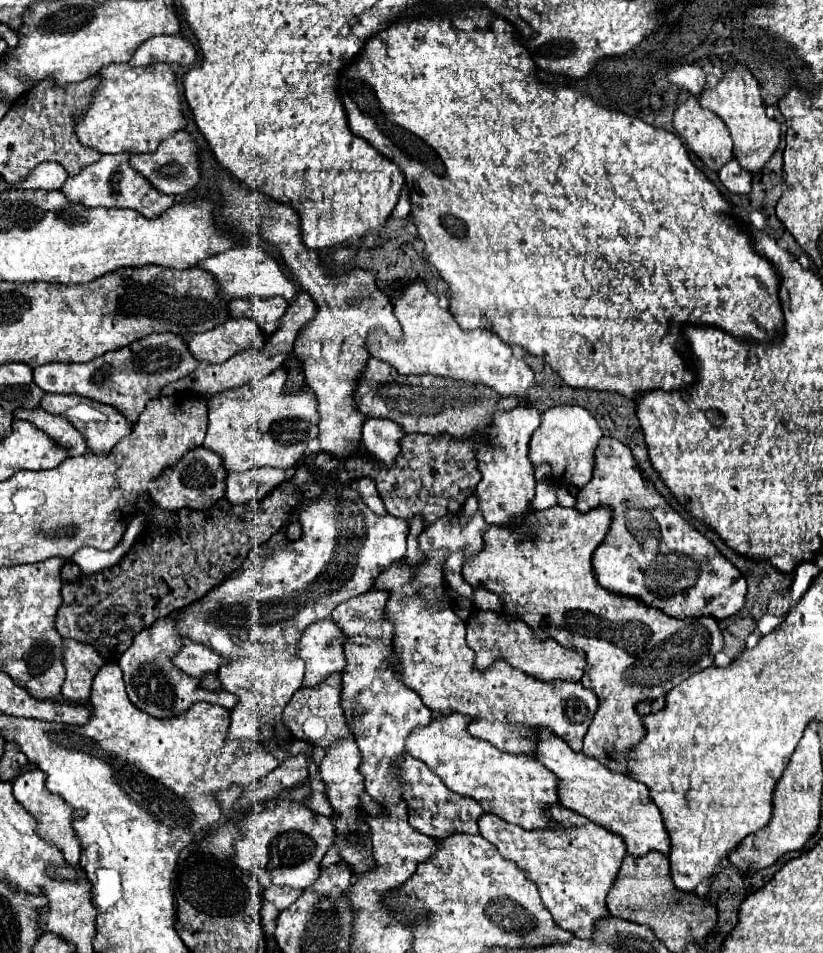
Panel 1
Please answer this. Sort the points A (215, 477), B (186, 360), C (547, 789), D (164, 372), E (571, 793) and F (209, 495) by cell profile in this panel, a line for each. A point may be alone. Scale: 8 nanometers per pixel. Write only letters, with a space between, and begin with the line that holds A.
A F
B D
C
E

